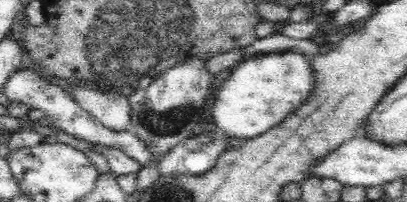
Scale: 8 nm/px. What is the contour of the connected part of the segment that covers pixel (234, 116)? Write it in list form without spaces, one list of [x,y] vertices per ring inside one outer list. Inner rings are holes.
[[[285,51],[283,53],[275,53],[275,54],[260,54],[255,55],[255,59],[247,59],[247,61],[243,60],[242,62],[237,63],[237,67],[232,68],[231,75],[228,75],[225,81],[221,82],[221,85],[214,87],[213,95],[215,99],[213,99],[213,105],[211,105],[211,111],[209,111],[209,115],[211,115],[211,119],[213,119],[213,125],[218,127],[218,131],[224,133],[225,136],[228,137],[236,137],[237,139],[253,139],[253,137],[261,135],[266,129],[277,125],[289,112],[292,112],[304,99],[310,87],[312,86],[312,75],[310,72],[310,67],[308,66],[307,56],[299,51]]]

